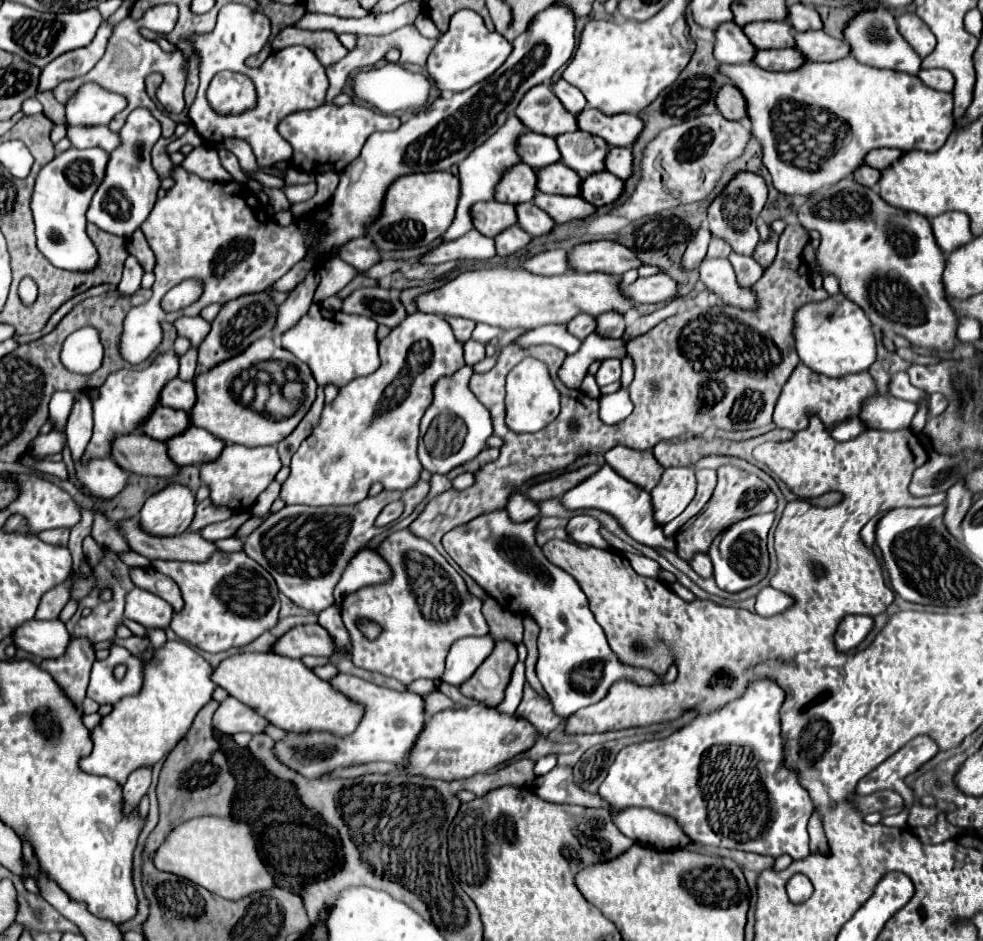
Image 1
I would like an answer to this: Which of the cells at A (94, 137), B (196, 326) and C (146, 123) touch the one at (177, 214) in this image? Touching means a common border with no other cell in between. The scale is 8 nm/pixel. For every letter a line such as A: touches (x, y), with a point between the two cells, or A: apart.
A: apart
B: touches (187, 316)
C: touches (149, 213)

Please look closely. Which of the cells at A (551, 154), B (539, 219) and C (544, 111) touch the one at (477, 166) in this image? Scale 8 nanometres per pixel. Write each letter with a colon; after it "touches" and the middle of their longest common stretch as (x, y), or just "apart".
A: touches (516, 146)
B: apart
C: touches (522, 121)

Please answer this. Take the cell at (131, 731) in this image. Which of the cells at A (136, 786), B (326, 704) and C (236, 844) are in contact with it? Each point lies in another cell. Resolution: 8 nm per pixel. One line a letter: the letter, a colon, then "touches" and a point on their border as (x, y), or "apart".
A: touches (134, 770)
B: touches (213, 679)
C: apart

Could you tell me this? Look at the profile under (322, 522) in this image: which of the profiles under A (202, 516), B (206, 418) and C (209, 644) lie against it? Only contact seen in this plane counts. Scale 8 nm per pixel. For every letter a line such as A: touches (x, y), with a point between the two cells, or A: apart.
A: apart
B: apart
C: touches (264, 569)

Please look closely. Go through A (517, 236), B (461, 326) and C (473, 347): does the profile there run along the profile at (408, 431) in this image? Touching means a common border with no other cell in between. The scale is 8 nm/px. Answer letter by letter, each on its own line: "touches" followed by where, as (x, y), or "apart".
A: apart
B: touches (452, 332)
C: touches (463, 355)

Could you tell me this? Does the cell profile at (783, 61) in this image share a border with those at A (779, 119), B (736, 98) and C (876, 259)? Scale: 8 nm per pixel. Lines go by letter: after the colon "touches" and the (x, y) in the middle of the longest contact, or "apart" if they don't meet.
A: touches (778, 70)
B: apart
C: apart

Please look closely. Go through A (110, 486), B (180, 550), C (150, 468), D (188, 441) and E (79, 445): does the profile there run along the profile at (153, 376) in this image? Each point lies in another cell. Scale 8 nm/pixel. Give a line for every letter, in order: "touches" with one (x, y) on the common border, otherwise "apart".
A: touches (94, 459)
B: apart
C: touches (119, 437)
D: apart
E: touches (85, 449)

